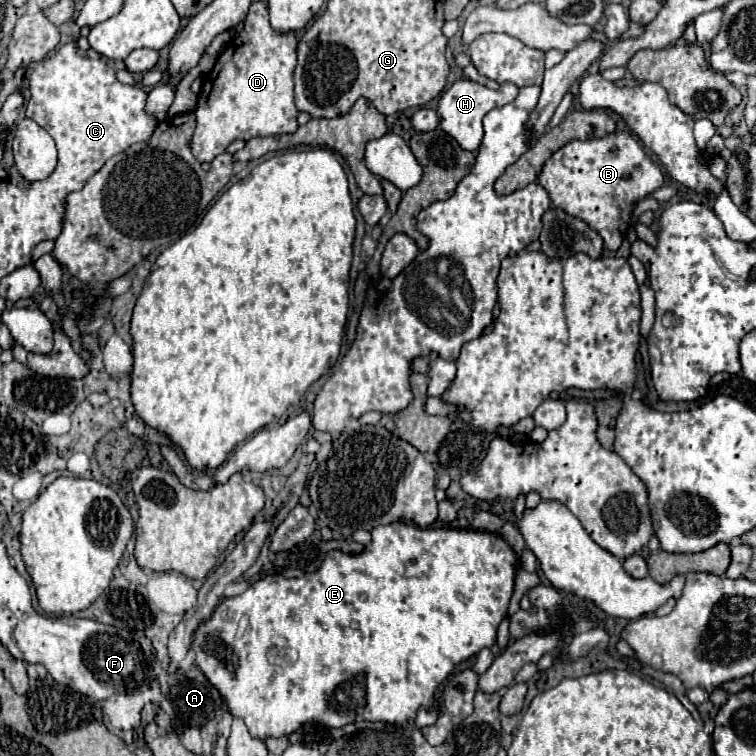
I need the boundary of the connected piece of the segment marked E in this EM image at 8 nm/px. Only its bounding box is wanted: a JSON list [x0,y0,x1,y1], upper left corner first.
[192,522,518,740]

